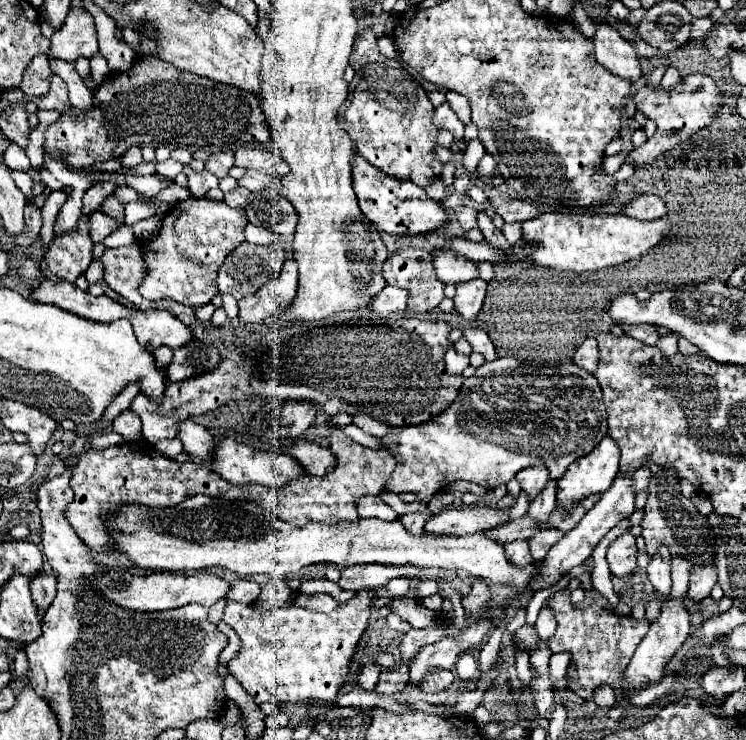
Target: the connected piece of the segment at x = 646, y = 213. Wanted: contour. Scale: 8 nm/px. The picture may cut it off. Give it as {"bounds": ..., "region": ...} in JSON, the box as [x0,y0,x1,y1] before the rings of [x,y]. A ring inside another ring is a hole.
{"bounds":[622,194,668,220],"region":[[[642,194],[634,200],[630,200],[628,204],[624,204],[622,214],[632,216],[636,220],[652,220],[652,218],[662,218],[668,212],[666,204],[652,194]]]}

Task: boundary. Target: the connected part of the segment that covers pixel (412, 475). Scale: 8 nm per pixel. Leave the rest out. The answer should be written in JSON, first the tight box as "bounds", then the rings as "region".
{"bounds":[380,356,608,502],"region":[[[506,356],[506,358],[496,358],[496,360],[488,362],[488,364],[482,364],[482,366],[476,370],[476,374],[474,374],[472,378],[466,378],[466,380],[464,380],[458,398],[456,398],[456,400],[450,404],[450,408],[444,410],[438,418],[432,418],[430,422],[426,422],[426,424],[422,424],[422,426],[414,426],[414,428],[412,428],[412,426],[404,426],[402,430],[390,430],[388,436],[380,440],[384,446],[388,446],[388,448],[392,450],[392,456],[394,456],[396,462],[398,462],[398,466],[396,466],[396,470],[394,470],[394,474],[392,474],[392,478],[390,478],[390,482],[388,482],[388,486],[386,486],[386,490],[398,492],[398,494],[400,494],[400,492],[416,492],[420,502],[428,502],[428,500],[432,498],[432,494],[434,494],[434,492],[440,492],[444,486],[448,486],[448,482],[454,482],[454,480],[468,480],[468,482],[476,482],[476,484],[480,484],[480,486],[484,486],[484,488],[492,488],[492,486],[500,486],[500,484],[506,484],[508,480],[512,480],[518,470],[528,468],[528,466],[538,466],[540,462],[548,466],[552,478],[560,478],[560,476],[566,472],[566,468],[568,468],[576,458],[588,454],[588,452],[602,440],[602,434],[606,434],[606,430],[608,430],[608,424],[606,424],[606,410],[604,410],[604,406],[602,406],[602,390],[600,390],[600,386],[598,386],[598,380],[596,380],[592,374],[588,374],[586,370],[574,366],[574,362],[572,362],[572,366],[522,366],[522,362],[514,362],[514,360],[510,360],[508,356]]]}

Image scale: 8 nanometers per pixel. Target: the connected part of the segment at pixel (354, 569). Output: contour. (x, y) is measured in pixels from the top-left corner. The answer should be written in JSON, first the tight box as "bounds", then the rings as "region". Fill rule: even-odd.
{"bounds":[338,566,418,592],"region":[[[350,566],[342,570],[338,580],[342,590],[358,592],[362,588],[382,588],[390,578],[414,578],[418,570],[414,568],[396,568],[396,566]]]}

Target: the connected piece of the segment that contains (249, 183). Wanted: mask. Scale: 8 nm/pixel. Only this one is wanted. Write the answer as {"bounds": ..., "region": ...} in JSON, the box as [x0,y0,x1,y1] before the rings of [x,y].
{"bounds":[238,170,282,192],"region":[[[248,170],[240,180],[238,180],[240,186],[256,192],[256,190],[266,190],[266,188],[274,188],[276,192],[282,190],[282,182],[280,178],[270,178],[270,174],[266,172],[258,172],[258,170]]]}

